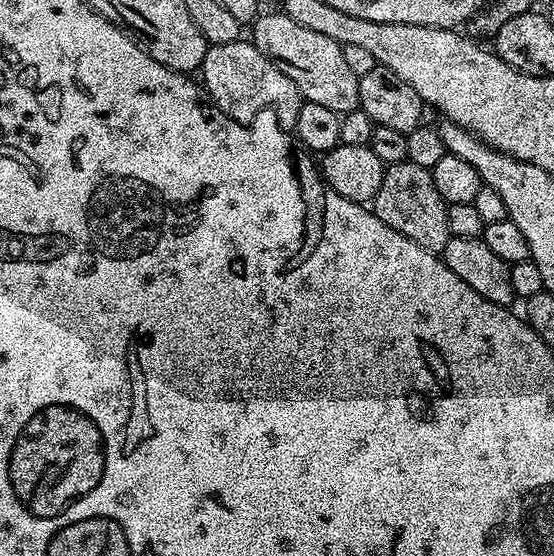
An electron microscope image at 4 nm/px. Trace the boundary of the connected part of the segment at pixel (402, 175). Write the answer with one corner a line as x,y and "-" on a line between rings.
407,159
398,165
388,166
383,175
383,183
379,183
379,191
373,196
371,208
376,217
387,223
387,227
399,231
399,235
407,235
411,243
419,243
419,247
432,253
444,254
451,236
447,227
449,206
439,195
430,170

